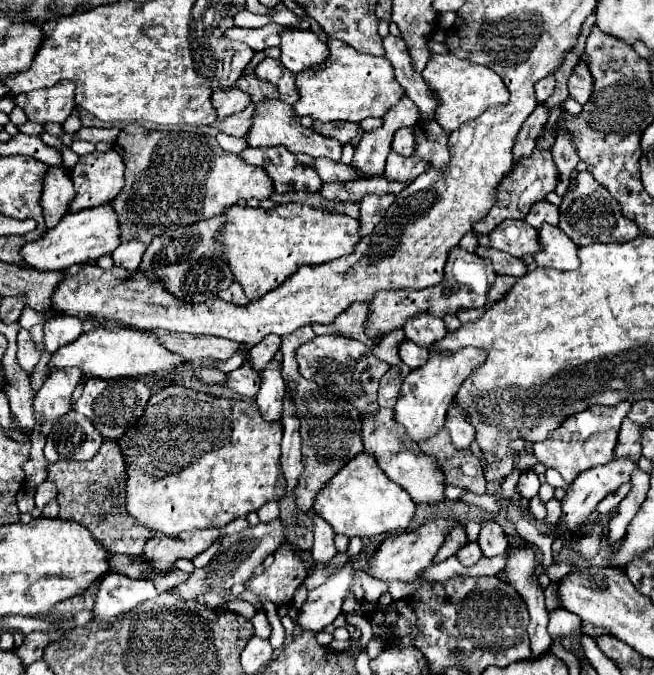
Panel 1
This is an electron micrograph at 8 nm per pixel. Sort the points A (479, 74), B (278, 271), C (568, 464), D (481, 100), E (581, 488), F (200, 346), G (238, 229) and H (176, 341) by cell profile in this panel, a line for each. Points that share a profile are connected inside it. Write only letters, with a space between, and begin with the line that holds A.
A D
B G
C
E
F H

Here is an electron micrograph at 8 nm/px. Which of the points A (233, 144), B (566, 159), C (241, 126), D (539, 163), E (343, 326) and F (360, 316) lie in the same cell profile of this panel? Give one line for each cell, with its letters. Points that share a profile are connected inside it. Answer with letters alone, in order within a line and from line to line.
A
B
C
D
E F

